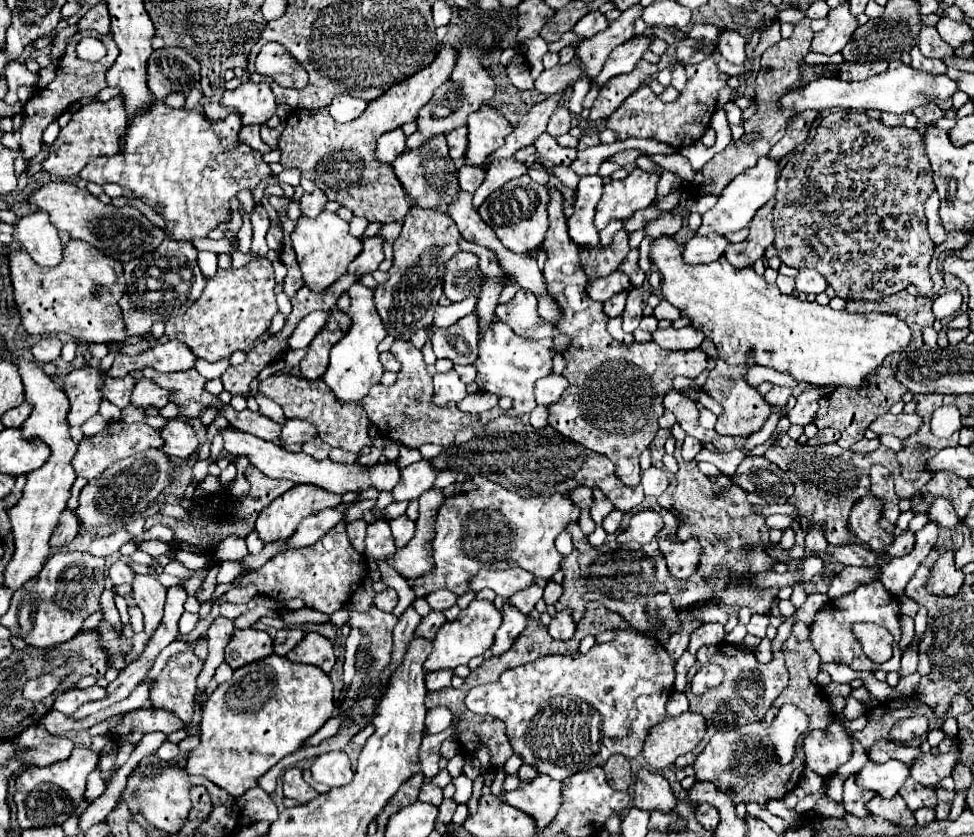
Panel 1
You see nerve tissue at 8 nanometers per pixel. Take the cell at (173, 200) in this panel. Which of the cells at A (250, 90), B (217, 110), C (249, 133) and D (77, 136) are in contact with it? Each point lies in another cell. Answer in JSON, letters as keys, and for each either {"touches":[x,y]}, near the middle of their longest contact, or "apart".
{"A":{"touches":[238,117]},"B":{"touches":[210,120]},"C":{"touches":[246,144]},"D":{"touches":[97,157]}}

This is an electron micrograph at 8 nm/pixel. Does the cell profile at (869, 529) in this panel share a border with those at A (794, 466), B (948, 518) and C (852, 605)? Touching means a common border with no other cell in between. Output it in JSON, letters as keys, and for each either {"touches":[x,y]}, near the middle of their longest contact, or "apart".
{"A":{"touches":[849,515]},"B":"apart","C":"apart"}

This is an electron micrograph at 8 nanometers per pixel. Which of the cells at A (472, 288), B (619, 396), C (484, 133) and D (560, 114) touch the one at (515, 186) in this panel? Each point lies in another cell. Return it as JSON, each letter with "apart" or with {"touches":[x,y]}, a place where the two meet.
{"A":"apart","B":{"touches":[547,216]},"C":"apart","D":"apart"}

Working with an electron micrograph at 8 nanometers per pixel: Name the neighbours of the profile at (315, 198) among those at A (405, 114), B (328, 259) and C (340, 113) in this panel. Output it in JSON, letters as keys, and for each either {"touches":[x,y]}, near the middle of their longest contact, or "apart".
{"A":{"touches":[317,186]},"B":{"touches":[311,217]},"C":"apart"}

